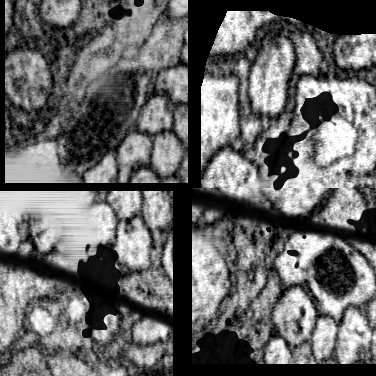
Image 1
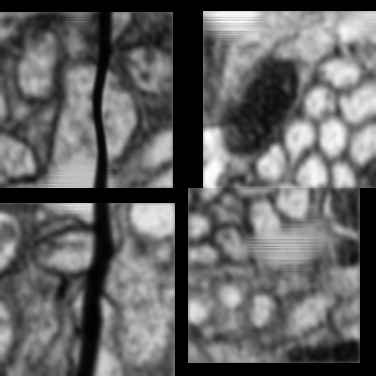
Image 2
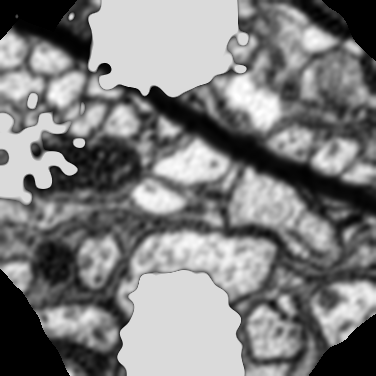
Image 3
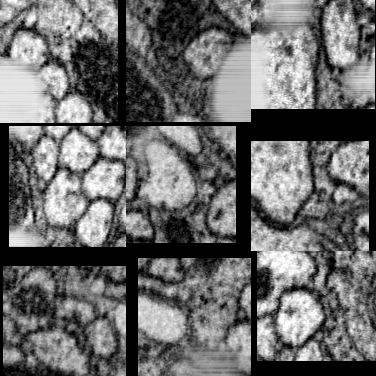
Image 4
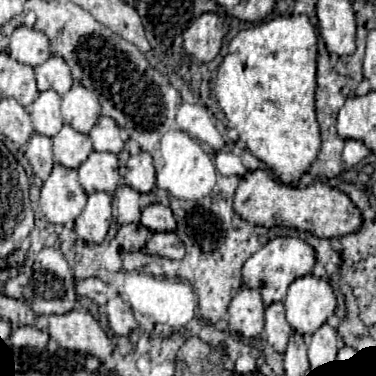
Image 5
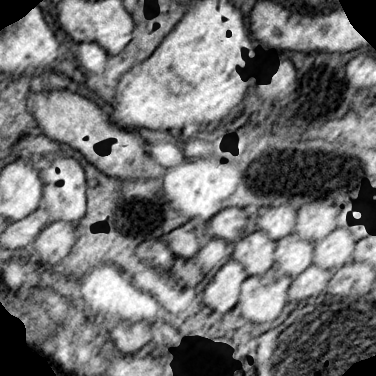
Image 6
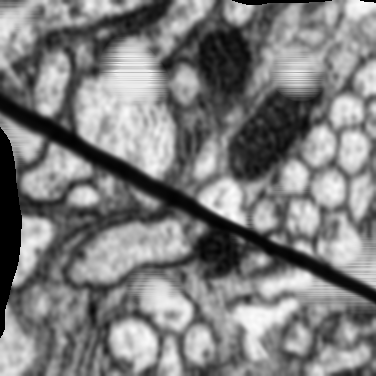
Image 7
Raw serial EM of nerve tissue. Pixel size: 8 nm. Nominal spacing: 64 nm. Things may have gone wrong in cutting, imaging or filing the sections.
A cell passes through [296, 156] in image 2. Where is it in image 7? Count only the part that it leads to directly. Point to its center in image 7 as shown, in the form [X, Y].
[319, 147]

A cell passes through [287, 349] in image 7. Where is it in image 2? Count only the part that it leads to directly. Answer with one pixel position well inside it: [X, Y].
[262, 306]

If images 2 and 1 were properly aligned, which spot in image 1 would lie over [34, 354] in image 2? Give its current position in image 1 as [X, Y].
[241, 308]

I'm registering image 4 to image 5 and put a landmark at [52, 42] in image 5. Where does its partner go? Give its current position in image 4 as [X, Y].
[51, 43]

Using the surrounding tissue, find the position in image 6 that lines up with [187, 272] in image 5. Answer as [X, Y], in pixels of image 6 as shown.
[120, 259]

